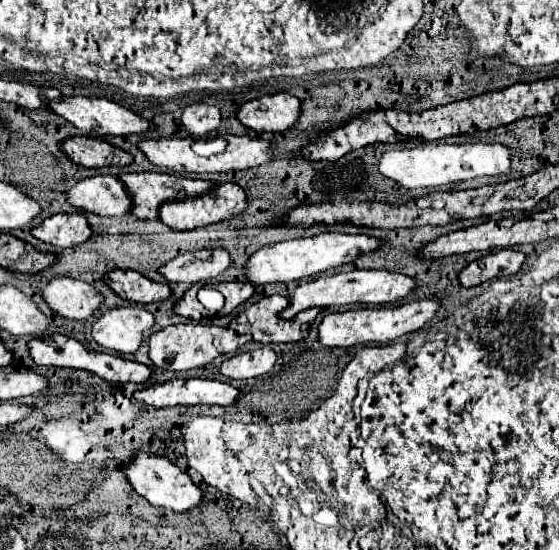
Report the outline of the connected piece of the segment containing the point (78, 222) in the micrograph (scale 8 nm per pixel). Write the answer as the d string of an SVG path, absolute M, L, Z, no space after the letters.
M81 213L51 215L31 229L33 237L55 247L75 247L91 237L91 227Z

